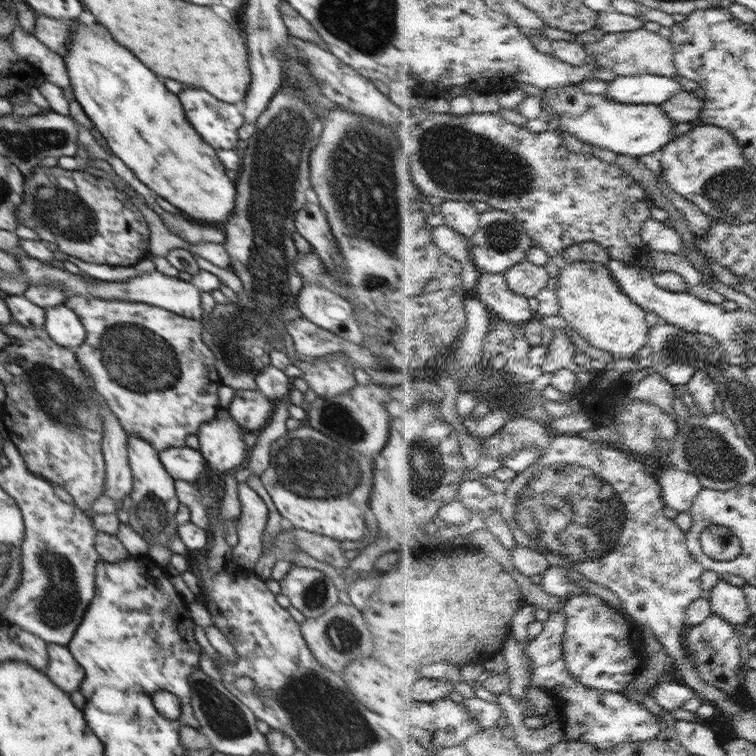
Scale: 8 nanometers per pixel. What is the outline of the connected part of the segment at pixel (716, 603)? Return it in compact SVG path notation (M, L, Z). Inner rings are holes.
M721 580L712 593L710 600L712 600L713 612L734 626L744 627L754 616L744 588L736 587L728 580Z

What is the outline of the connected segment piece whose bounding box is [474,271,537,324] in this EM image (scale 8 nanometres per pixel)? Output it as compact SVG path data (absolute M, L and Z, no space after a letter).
M483 271L474 294L478 295L491 308L493 313L499 315L504 320L526 324L537 316L532 306L530 306L530 297L514 292L505 273L496 274Z

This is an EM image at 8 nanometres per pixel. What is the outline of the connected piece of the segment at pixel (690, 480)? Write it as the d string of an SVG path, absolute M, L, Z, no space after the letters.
M667 466L667 469L662 472L660 480L667 506L679 514L692 510L696 498L705 488L696 474L684 472L678 467Z

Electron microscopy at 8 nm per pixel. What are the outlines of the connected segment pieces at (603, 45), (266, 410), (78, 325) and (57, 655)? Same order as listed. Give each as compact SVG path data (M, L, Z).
M642 28L633 32L609 33L599 42L590 42L587 52L596 58L597 62L607 69L612 69L619 76L638 76L659 74L660 76L677 76L679 74L676 62L675 44L671 39L664 38L661 32L650 32Z
M257 389L236 390L228 406L231 417L247 432L261 429L273 414L274 401L264 396Z
M65 304L56 308L46 308L45 313L43 329L48 333L48 336L56 344L76 351L86 338L84 325L76 313Z
M50 643L48 656L50 662L46 666L46 676L64 692L74 692L80 688L80 682L84 678L82 666L72 658L72 653L66 646Z

